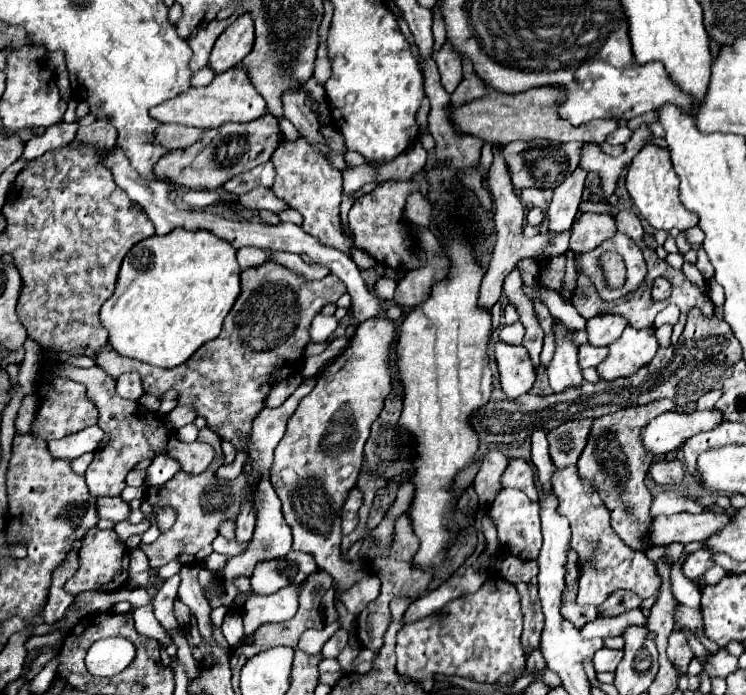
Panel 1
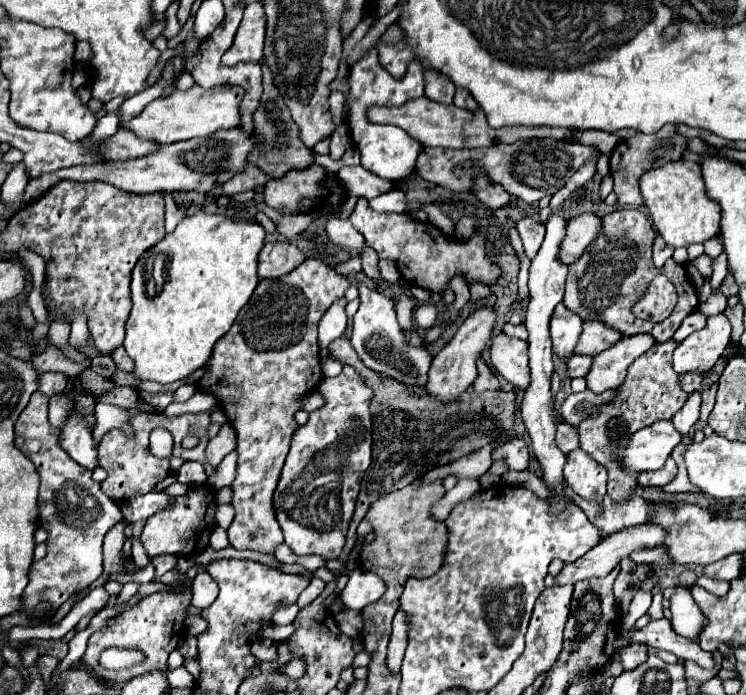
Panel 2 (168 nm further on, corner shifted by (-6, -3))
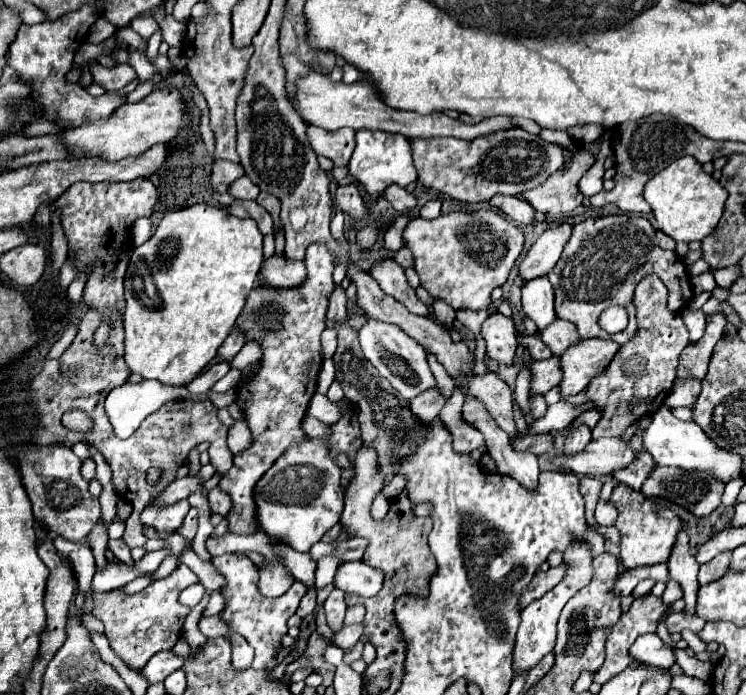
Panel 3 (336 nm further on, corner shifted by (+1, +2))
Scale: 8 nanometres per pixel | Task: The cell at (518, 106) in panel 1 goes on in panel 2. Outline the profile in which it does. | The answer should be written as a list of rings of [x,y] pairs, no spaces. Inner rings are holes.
[[[428,97],[412,99],[400,107],[370,107],[368,109],[368,121],[372,123],[392,123],[402,127],[410,137],[414,137],[424,147],[450,147],[450,149],[474,149],[474,147],[492,147],[498,143],[516,143],[526,141],[532,137],[554,137],[564,139],[568,129],[554,129],[554,127],[500,127],[492,129],[486,123],[486,117],[482,111],[470,113],[464,109],[458,109],[456,105],[442,105],[436,101],[430,101]]]

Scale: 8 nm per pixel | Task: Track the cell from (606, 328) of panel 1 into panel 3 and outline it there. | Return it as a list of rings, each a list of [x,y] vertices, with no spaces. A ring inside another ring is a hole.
[[[555,320],[551,326],[547,326],[547,328],[541,332],[541,340],[543,340],[551,350],[559,350],[559,352],[553,352],[555,356],[561,356],[569,346],[575,346],[581,338],[577,338],[577,328],[573,326],[573,322]]]

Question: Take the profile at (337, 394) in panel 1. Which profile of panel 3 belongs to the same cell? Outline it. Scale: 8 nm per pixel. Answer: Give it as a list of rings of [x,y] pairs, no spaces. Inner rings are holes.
[[[347,398],[337,402],[343,410],[341,418],[329,426],[331,434],[327,438],[305,438],[289,450],[263,474],[263,478],[255,486],[255,502],[257,516],[261,528],[283,540],[287,546],[293,546],[297,552],[307,552],[315,542],[323,538],[327,530],[331,530],[343,512],[343,486],[341,474],[343,470],[337,466],[337,456],[345,454],[349,462],[355,462],[357,450],[361,450],[361,430],[357,422],[357,414]]]

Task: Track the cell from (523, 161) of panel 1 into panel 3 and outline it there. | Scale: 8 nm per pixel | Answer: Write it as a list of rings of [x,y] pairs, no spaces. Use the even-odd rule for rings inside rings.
[[[521,128],[499,130],[473,142],[457,138],[415,138],[411,140],[411,148],[417,180],[425,188],[433,188],[461,202],[485,202],[495,194],[519,196],[543,184],[565,162],[563,146],[545,142]]]

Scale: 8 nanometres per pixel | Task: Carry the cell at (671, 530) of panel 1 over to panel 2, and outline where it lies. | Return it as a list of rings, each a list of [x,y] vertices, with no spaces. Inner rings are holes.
[[[636,525],[636,527],[628,527],[620,533],[614,533],[606,539],[602,539],[594,549],[590,549],[584,557],[580,557],[578,561],[564,565],[562,571],[556,575],[556,585],[568,585],[568,583],[576,583],[582,579],[590,579],[590,577],[604,577],[608,575],[616,563],[620,563],[620,559],[628,557],[634,549],[654,549],[664,541],[664,529],[656,527],[656,525]]]

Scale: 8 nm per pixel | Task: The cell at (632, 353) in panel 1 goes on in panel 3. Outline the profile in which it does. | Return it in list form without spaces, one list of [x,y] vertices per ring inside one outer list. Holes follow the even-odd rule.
[[[589,338],[571,346],[561,356],[561,394],[569,396],[583,392],[597,374],[607,370],[619,348],[621,346],[611,338]]]

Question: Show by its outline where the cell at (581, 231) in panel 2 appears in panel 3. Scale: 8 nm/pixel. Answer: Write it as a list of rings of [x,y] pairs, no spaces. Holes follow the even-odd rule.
[[[559,224],[555,228],[545,230],[537,238],[537,242],[531,246],[531,250],[527,252],[527,256],[519,268],[519,276],[523,280],[533,280],[537,276],[545,276],[557,264],[571,232],[573,232],[571,224]]]

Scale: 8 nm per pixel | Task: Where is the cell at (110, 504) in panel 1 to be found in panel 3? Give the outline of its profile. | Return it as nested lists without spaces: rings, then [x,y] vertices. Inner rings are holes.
[[[193,476],[193,478],[173,480],[163,492],[159,492],[159,496],[153,498],[151,504],[163,504],[163,506],[167,506],[167,504],[175,504],[175,502],[187,498],[191,492],[201,490],[201,486],[203,486],[203,482],[199,482],[197,476]]]

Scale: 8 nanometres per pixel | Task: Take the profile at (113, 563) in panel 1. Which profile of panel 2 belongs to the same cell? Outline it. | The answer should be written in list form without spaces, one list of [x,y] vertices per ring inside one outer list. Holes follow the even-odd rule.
[[[118,523],[104,539],[104,571],[122,573],[120,551],[124,545],[124,523]]]

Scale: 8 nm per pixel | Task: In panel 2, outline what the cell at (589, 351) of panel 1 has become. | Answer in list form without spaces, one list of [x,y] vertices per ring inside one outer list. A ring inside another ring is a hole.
[[[572,355],[566,361],[566,375],[570,379],[584,377],[588,373],[588,367],[590,367],[590,357],[586,357],[586,355]]]

